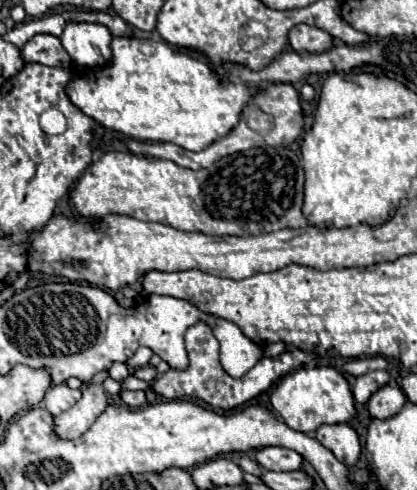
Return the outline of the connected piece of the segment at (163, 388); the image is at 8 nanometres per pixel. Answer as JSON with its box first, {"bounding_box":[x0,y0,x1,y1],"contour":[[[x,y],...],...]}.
{"bounding_box":[156,322,310,410],"contour":[[[198,322],[196,326],[190,327],[185,334],[185,347],[188,350],[189,366],[186,370],[168,370],[162,378],[156,380],[156,394],[164,396],[166,400],[176,400],[176,398],[194,398],[194,400],[202,400],[214,408],[222,408],[222,410],[230,410],[236,408],[252,398],[256,398],[260,392],[268,390],[278,378],[286,376],[288,372],[304,366],[306,362],[310,362],[310,356],[298,348],[294,350],[284,350],[280,356],[276,358],[262,358],[262,362],[258,362],[250,372],[246,372],[242,378],[232,378],[224,372],[224,368],[220,366],[219,360],[219,343],[214,338],[212,330],[208,328],[208,324]]]}

